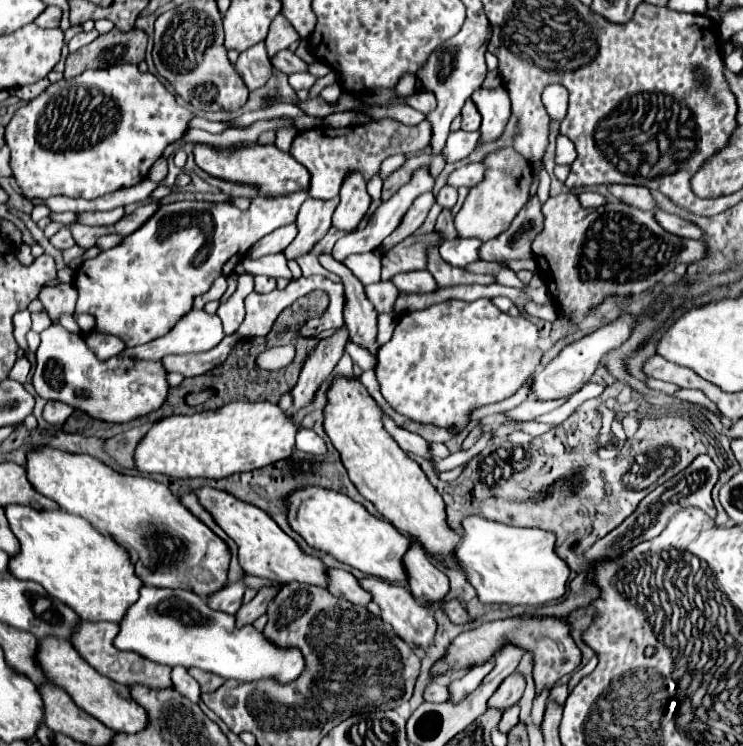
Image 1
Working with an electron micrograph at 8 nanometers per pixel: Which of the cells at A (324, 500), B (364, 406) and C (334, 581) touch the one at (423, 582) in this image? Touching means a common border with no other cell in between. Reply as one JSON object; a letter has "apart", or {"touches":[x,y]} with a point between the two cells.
{"A":{"touches":[402,557]},"B":{"touches":[420,543]},"C":"apart"}

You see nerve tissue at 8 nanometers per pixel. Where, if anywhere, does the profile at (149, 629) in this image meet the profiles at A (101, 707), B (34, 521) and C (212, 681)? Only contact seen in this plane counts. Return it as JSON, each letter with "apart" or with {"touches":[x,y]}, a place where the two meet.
{"A":"apart","B":{"touches":[131,604]},"C":{"touches":[208,671]}}

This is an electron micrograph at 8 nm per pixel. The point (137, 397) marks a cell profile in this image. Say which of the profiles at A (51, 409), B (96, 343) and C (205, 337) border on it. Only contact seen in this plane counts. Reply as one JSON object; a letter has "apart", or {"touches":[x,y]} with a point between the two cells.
{"A":{"touches":[62,402]},"B":{"touches":[94,352]},"C":{"touches":[140,359]}}

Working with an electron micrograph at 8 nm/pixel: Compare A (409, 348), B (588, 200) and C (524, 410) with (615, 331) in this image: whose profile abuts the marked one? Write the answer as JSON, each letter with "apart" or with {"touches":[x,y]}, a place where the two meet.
{"A":{"touches":[535,374]},"B":"apart","C":{"touches":[547,400]}}

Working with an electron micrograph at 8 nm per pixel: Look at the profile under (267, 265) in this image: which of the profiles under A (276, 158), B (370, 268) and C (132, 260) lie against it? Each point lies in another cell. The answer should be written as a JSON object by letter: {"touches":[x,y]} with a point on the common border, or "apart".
{"A":"apart","B":"apart","C":{"touches":[238,263]}}

